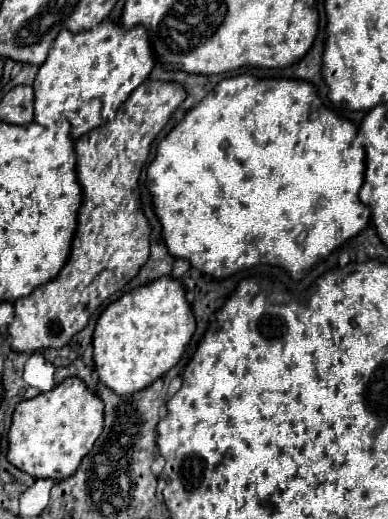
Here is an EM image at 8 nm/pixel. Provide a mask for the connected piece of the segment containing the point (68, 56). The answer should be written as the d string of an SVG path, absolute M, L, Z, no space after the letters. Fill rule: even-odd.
M105 19L97 27L81 33L61 29L33 83L35 123L47 127L65 117L71 123L71 135L81 137L111 121L119 105L149 77L151 69L153 53L147 31L141 25L123 29Z

